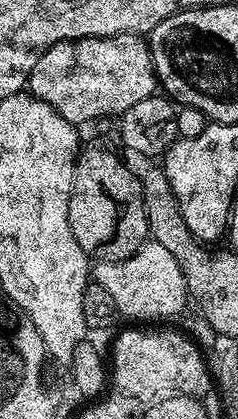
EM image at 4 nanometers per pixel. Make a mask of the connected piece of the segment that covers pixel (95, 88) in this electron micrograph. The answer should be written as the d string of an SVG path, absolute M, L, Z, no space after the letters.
M116 34L54 44L30 72L28 92L56 110L69 124L83 126L97 116L121 117L159 87L149 43L142 36Z

